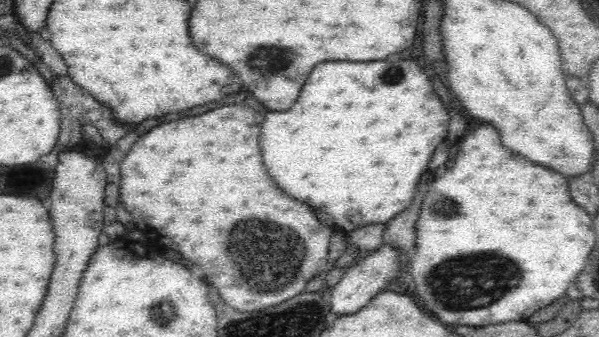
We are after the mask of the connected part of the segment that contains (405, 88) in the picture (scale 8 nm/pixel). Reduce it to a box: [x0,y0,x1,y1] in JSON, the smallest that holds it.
[260,59,450,232]

